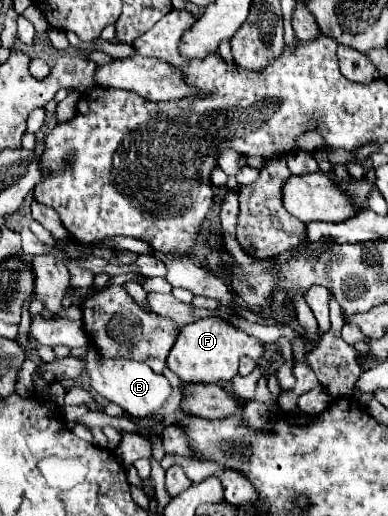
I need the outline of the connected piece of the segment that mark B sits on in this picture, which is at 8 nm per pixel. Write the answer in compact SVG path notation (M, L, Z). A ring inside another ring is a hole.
M89 349L85 353L85 361L87 361L87 373L91 377L91 387L107 401L121 405L133 417L147 417L155 413L157 409L161 409L161 405L165 405L165 401L171 395L171 385L167 377L155 373L145 363L129 361L129 359L107 359L101 357L95 349Z

